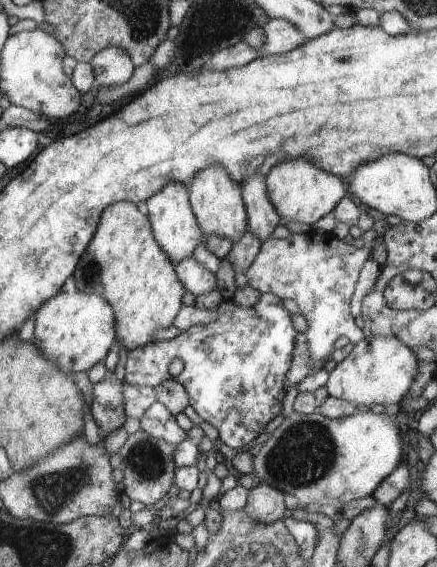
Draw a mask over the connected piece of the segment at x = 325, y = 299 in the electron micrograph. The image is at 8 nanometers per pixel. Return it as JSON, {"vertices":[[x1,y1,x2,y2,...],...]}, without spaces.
{"vertices":[[373,229,363,232,363,248,354,245,341,246,339,258,329,258,331,254,319,254,321,250,319,240,321,236,313,236,313,232,306,234,291,234,284,240,269,238,261,244,256,260,245,271,247,283,260,293,275,294,278,298,289,298,299,306,300,314,307,321,307,350,313,361,310,372,321,371,325,360,333,352,333,344,341,336,350,337,355,345,367,337,365,330,357,328,355,318,349,312,351,296,355,290,358,277,367,258,372,257,372,245,377,237]]}

